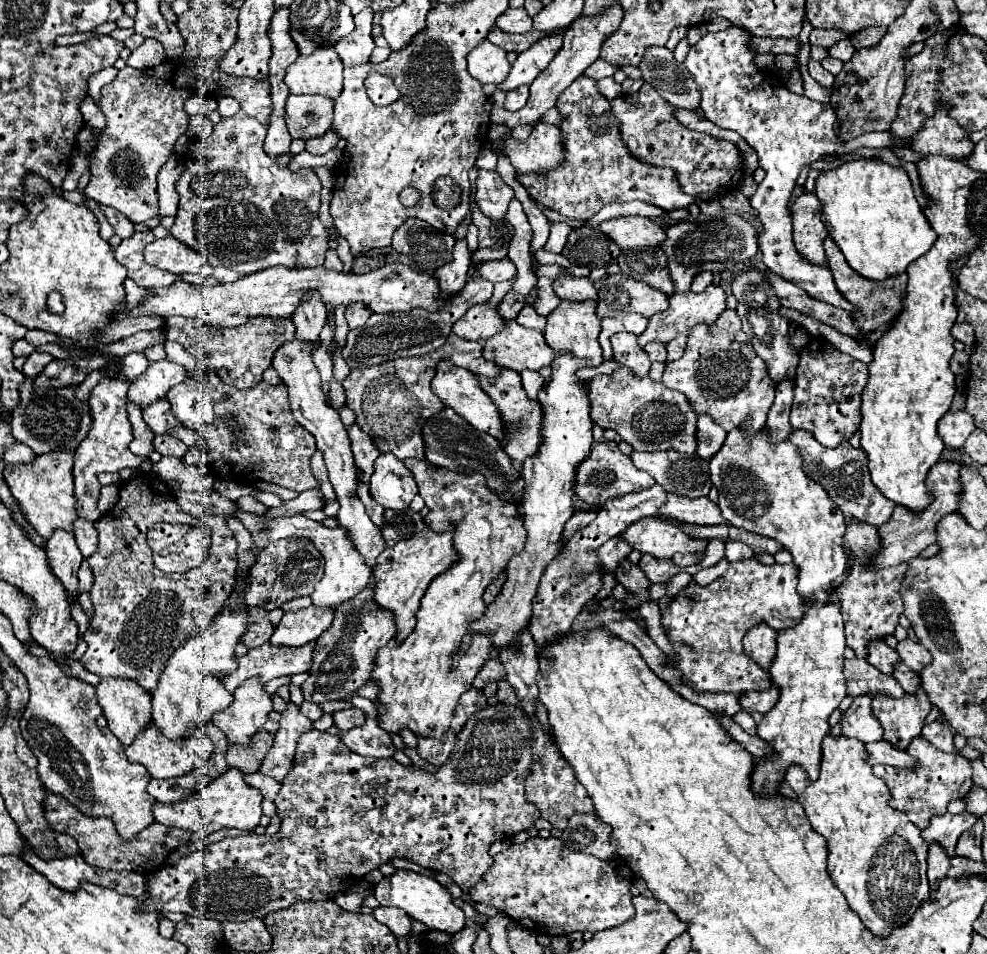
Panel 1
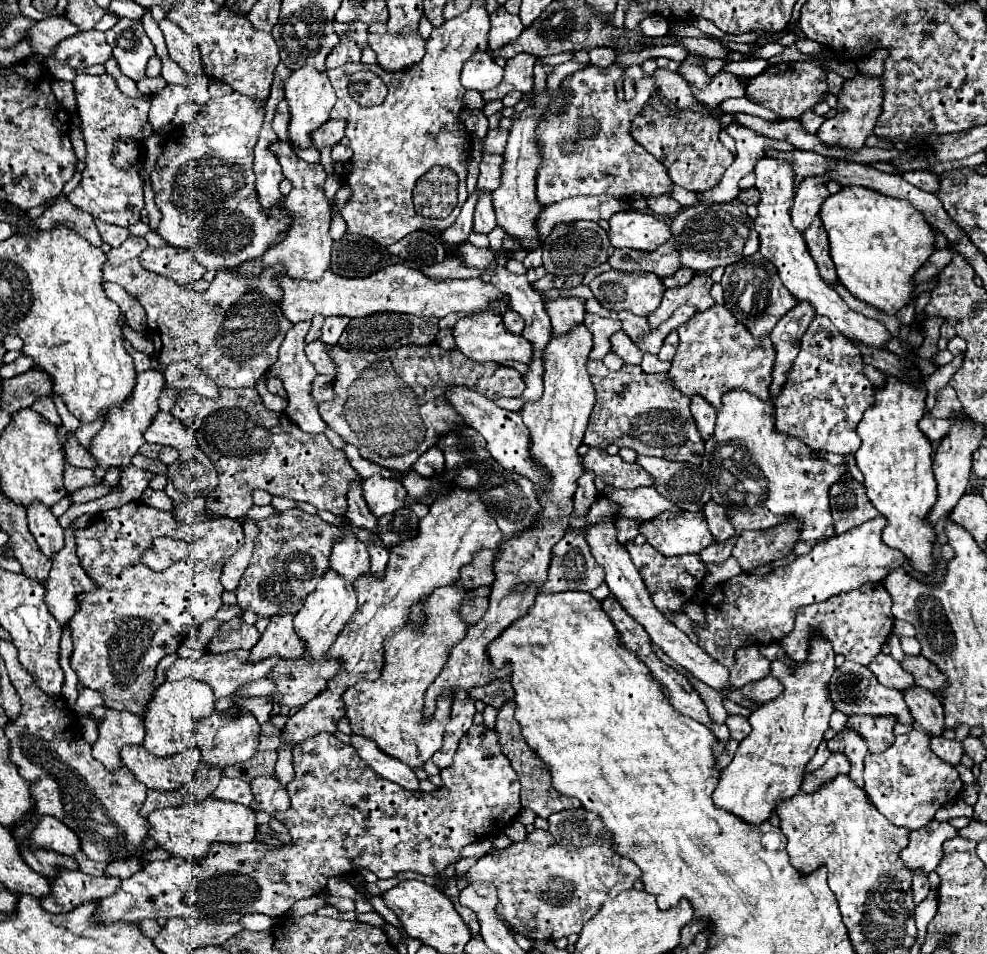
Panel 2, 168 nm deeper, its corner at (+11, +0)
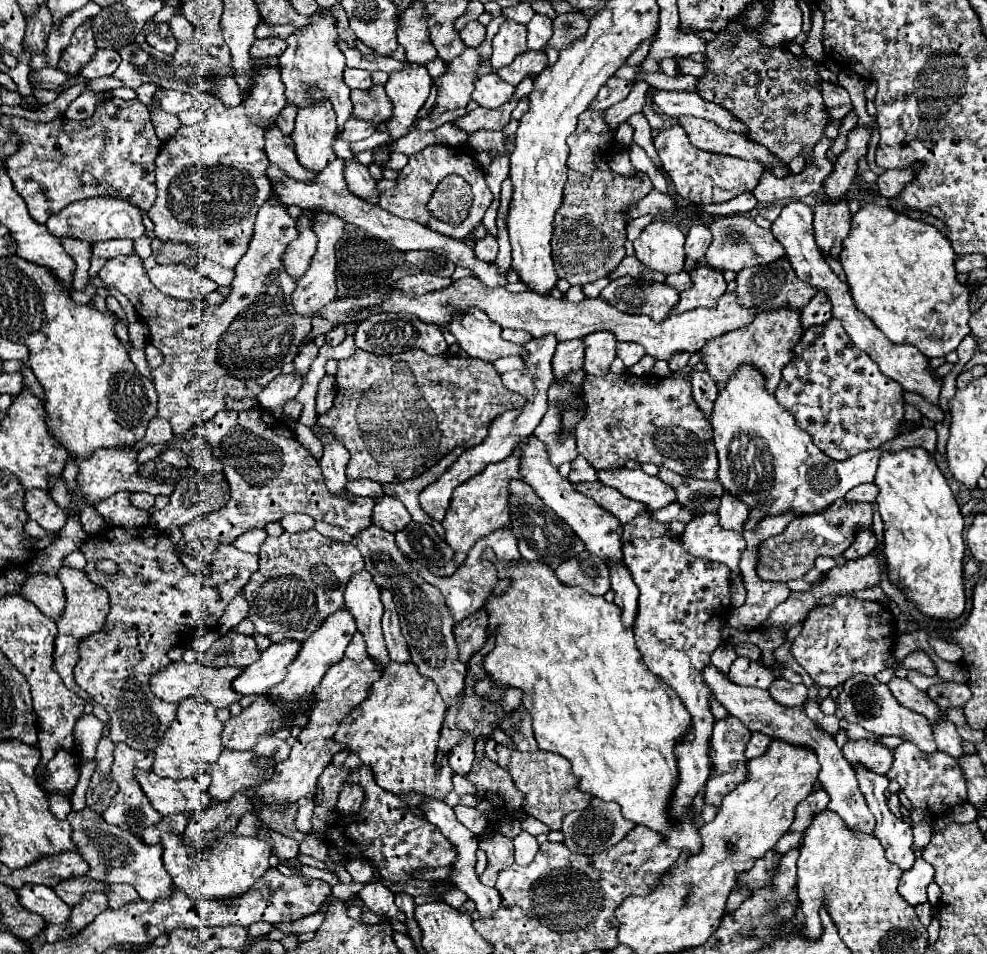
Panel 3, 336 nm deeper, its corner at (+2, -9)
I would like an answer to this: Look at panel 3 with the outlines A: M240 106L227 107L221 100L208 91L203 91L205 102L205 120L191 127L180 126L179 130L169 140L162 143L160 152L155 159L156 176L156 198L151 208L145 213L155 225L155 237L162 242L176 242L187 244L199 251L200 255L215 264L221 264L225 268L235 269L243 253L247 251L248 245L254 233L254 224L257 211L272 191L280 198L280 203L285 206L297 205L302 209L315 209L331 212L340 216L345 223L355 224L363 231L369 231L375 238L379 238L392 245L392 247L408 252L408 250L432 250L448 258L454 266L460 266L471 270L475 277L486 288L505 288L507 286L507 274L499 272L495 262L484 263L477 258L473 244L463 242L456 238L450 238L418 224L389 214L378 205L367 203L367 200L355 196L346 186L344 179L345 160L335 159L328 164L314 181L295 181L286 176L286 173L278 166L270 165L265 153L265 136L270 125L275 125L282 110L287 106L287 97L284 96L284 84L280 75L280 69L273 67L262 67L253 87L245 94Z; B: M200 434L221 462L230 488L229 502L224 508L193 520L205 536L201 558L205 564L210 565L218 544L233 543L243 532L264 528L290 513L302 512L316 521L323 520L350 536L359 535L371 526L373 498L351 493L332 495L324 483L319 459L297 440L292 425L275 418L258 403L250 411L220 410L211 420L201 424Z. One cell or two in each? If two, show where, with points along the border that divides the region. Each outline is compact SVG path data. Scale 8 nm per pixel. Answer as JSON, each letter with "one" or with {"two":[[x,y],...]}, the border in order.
{"A":{"two":[[270,165],[266,169],[266,176],[270,180],[273,190]]},"B":"one"}

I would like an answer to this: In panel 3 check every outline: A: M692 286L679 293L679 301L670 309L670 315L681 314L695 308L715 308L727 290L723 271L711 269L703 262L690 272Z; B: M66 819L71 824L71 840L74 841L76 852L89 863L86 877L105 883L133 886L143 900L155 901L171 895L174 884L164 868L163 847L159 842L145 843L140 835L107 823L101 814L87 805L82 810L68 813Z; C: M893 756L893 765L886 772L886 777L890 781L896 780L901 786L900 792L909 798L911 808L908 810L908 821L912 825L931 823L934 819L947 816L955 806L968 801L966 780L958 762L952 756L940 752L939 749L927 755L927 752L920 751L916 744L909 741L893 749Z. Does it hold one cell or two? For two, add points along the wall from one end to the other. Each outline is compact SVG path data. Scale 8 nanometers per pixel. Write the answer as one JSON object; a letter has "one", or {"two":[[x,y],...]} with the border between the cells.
{"A":"one","B":"one","C":"one"}

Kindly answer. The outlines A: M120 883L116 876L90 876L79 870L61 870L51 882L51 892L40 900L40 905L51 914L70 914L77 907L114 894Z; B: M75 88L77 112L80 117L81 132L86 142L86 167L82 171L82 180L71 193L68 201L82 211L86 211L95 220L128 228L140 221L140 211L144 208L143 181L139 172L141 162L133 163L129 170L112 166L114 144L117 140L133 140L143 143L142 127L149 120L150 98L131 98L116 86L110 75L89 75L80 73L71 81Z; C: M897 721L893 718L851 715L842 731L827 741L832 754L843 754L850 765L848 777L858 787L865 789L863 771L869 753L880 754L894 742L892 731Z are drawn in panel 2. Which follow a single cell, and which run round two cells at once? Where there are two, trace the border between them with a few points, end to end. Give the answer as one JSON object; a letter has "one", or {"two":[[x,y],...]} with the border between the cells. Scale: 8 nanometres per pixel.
{"A":"one","B":"one","C":{"two":[[845,728],[851,729],[856,733],[865,742],[869,752]]}}

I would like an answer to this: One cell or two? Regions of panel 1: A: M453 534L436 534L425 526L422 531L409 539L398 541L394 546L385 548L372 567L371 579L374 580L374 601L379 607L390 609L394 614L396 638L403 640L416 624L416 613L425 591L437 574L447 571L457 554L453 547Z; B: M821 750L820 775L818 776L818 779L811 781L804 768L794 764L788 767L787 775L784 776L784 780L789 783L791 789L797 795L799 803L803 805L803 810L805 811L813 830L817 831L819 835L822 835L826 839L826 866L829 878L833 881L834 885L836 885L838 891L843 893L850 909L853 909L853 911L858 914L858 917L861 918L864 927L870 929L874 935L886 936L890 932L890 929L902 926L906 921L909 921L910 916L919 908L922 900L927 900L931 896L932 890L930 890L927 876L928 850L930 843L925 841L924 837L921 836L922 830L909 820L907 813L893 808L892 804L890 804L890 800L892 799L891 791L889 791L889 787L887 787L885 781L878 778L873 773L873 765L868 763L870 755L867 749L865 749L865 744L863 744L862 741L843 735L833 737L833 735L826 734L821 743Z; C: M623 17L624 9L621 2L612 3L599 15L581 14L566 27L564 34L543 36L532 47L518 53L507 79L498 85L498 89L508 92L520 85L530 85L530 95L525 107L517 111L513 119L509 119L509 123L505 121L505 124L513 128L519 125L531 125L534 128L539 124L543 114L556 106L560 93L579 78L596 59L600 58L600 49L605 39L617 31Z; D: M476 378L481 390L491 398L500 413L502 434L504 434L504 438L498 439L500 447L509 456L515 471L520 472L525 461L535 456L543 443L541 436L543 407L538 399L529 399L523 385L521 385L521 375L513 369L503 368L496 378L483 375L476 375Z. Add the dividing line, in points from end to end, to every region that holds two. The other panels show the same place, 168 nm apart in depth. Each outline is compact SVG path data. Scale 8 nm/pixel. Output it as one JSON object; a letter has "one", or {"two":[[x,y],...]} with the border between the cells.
{"A":"one","B":"one","C":{"two":[[563,34],[560,49],[530,83],[530,86]]},"D":"one"}

